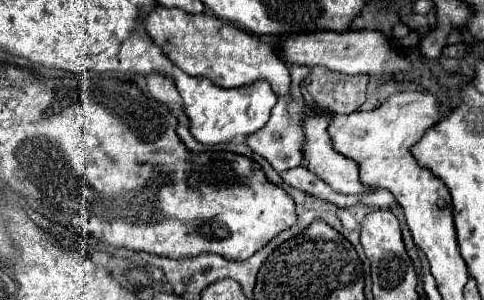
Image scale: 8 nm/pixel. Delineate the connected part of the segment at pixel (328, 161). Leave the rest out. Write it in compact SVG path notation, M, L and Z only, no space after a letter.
M305 103L303 109L303 133L305 133L305 143L303 143L303 159L307 161L307 169L321 177L329 187L333 187L337 193L343 195L363 195L365 191L375 191L375 187L361 185L361 179L357 177L357 163L349 161L349 157L341 157L333 149L333 137L329 137L329 113L321 111L313 103Z

